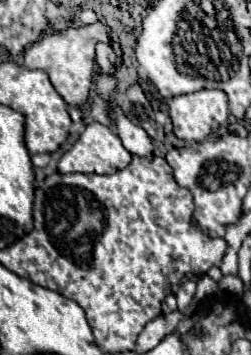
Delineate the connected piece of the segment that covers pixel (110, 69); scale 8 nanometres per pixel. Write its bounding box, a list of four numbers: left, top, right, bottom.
[95,43,115,77]

